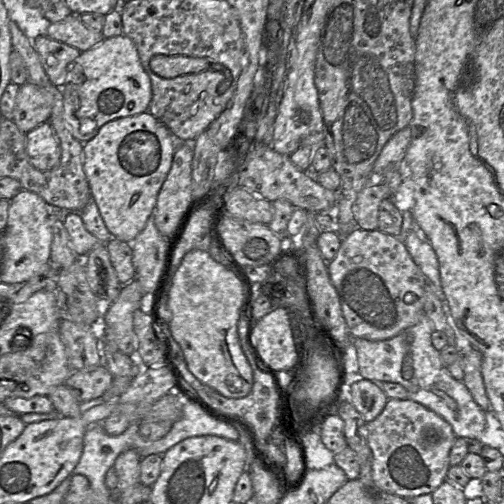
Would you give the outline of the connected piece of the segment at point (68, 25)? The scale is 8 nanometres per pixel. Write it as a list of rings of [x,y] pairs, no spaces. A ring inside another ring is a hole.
[[[72,13],[59,22],[50,23],[47,36],[80,52],[97,46],[104,39],[101,32],[87,28],[80,21],[79,16]]]

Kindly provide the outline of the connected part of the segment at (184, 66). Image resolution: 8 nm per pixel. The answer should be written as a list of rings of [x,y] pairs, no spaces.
[[[155,55],[151,58],[149,66],[151,71],[157,76],[171,79],[185,74],[215,71],[211,69],[211,63],[213,62],[204,58],[193,58],[181,55]]]

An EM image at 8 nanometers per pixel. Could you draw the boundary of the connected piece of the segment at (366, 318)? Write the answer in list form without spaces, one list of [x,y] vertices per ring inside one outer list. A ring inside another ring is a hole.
[[[356,229],[343,238],[327,269],[353,338],[387,340],[416,325],[425,315],[423,305],[427,278],[405,245],[394,236],[380,230]]]

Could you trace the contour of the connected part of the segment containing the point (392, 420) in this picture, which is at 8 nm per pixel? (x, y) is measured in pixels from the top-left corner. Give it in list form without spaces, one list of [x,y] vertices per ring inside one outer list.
[[[388,399],[383,411],[373,421],[366,423],[366,428],[367,442],[373,454],[372,478],[379,489],[412,499],[432,494],[447,480],[450,451],[457,437],[451,425],[435,412],[410,399]]]

